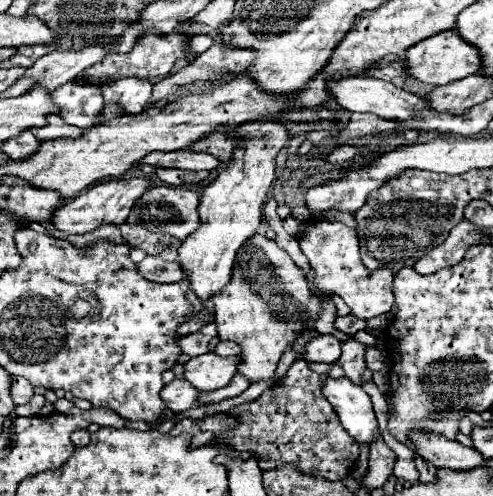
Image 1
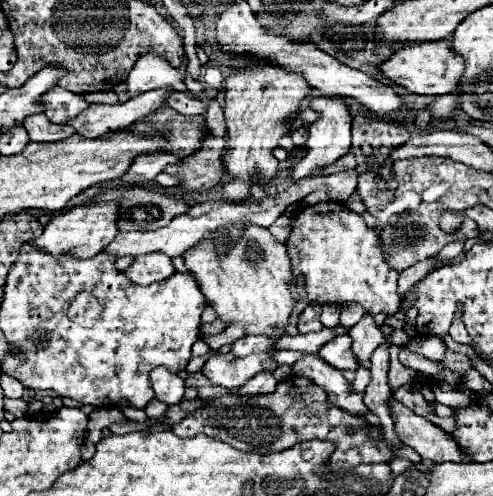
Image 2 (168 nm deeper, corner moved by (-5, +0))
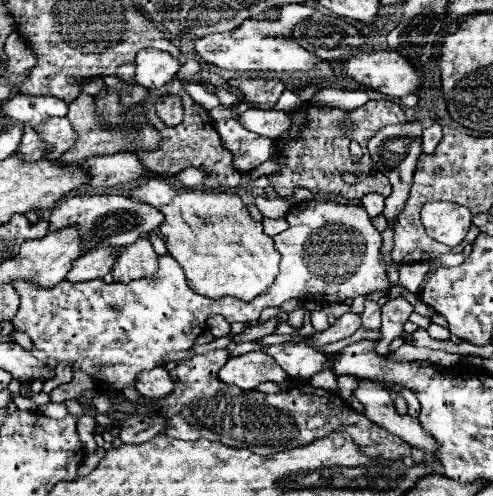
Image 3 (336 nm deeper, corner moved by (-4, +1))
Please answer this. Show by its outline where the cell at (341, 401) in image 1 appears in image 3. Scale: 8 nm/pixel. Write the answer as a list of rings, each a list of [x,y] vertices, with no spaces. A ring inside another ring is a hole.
[[[269,345],[265,349],[293,379],[309,381],[315,373],[327,367],[327,355],[307,345]]]

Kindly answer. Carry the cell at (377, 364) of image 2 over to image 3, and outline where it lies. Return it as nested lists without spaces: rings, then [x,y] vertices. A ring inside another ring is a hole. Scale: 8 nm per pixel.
[[[405,297],[389,299],[381,309],[381,337],[375,341],[375,351],[379,355],[389,353],[389,345],[395,337],[403,333],[403,325],[407,317],[413,313],[413,305]]]

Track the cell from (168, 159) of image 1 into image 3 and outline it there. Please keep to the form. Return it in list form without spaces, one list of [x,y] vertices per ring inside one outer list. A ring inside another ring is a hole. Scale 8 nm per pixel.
[[[115,153],[91,157],[85,161],[85,169],[89,169],[91,187],[115,187],[137,183],[147,175],[147,169],[141,165],[137,153]]]

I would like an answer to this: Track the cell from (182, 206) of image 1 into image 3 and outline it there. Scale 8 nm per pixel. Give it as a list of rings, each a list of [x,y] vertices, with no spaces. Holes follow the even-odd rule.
[[[75,195],[61,201],[51,211],[49,231],[63,229],[65,225],[77,223],[81,225],[81,237],[89,241],[89,249],[95,249],[101,245],[131,245],[139,239],[139,235],[147,235],[153,229],[159,229],[163,221],[165,217],[161,211],[125,195],[83,195],[83,197]]]

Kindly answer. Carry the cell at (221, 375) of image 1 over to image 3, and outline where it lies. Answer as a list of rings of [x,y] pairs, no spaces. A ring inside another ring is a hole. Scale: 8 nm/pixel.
[[[251,351],[239,357],[229,357],[229,361],[219,369],[219,379],[227,385],[249,391],[263,381],[285,385],[289,375],[265,351]]]

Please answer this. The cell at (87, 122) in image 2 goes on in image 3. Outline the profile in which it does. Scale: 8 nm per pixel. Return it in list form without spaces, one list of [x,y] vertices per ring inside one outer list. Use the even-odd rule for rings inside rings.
[[[51,117],[49,121],[45,121],[45,125],[39,125],[37,131],[41,133],[47,147],[45,157],[57,157],[65,153],[77,139],[77,133],[67,117]]]

